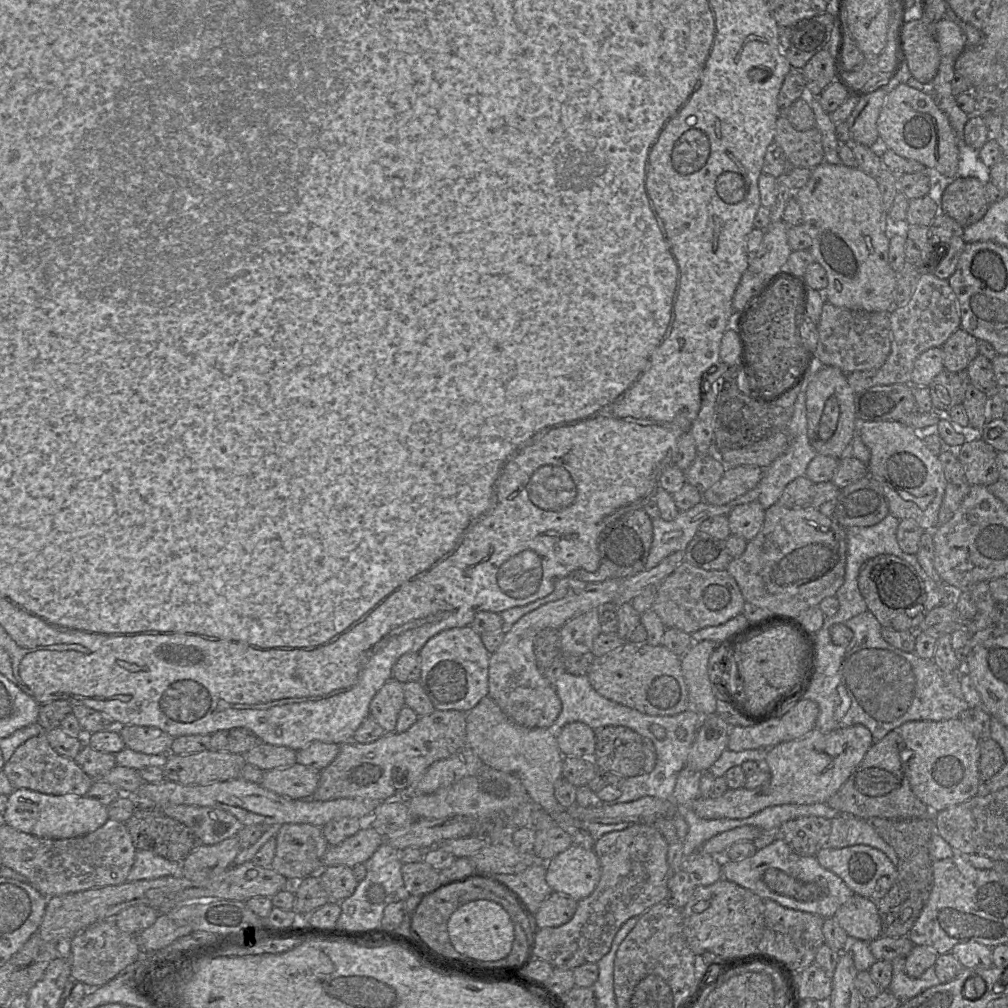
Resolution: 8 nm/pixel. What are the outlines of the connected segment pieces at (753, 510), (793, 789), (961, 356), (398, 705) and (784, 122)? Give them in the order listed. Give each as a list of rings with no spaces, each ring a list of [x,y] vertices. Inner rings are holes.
[[[759,502],[736,506],[727,516],[731,534],[751,541],[761,530],[764,516],[765,509]]]
[[[861,724],[828,733],[813,729],[801,738],[779,743],[767,750],[763,763],[770,773],[767,783],[754,789],[729,788],[716,798],[701,796],[691,803],[691,809],[704,819],[742,819],[775,805],[827,803],[847,781],[873,743],[871,732]]]
[[[957,329],[943,344],[944,367],[951,372],[965,372],[970,362],[979,354],[978,339]]]
[[[390,678],[376,693],[370,703],[370,716],[385,733],[396,732],[396,723],[405,706],[403,684]]]
[[[779,116],[774,141],[783,149],[789,167],[813,169],[824,161],[822,135],[816,126],[799,131],[786,116]]]

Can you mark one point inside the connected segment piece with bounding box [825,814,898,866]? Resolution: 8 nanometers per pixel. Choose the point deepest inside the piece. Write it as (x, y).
(847, 830)

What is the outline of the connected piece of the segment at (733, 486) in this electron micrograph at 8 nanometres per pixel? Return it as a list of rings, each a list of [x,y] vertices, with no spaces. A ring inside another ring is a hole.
[[[740,465],[727,466],[722,478],[702,494],[702,500],[712,505],[724,505],[755,488],[763,477],[763,468]]]

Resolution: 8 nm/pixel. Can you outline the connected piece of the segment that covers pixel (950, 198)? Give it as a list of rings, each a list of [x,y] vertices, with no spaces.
[[[955,177],[943,191],[939,212],[947,214],[965,228],[979,221],[985,215],[988,206],[985,183],[975,177]]]

